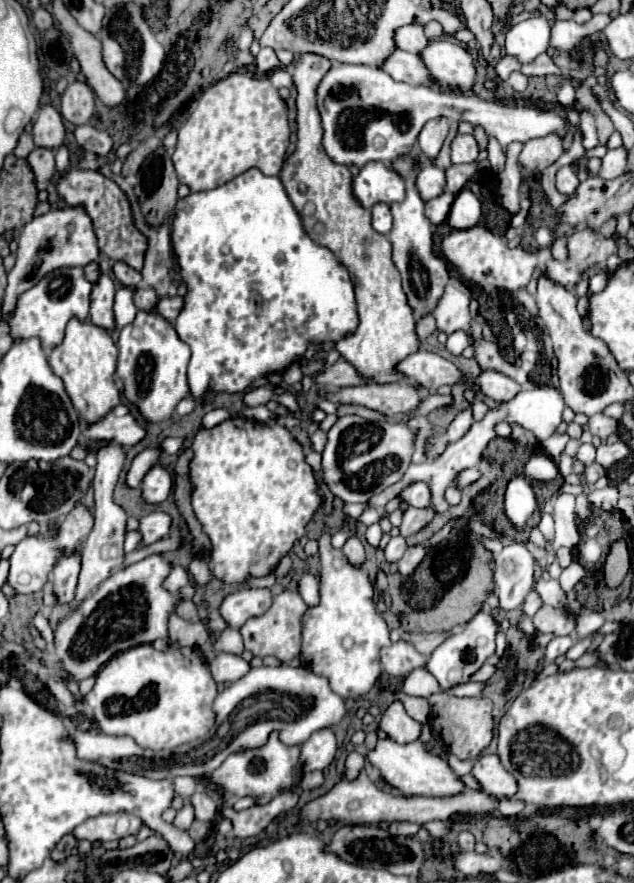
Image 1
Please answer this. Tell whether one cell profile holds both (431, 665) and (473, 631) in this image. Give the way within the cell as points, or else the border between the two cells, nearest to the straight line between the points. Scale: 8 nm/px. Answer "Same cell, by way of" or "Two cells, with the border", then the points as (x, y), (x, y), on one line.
Same cell, by way of (451, 644)

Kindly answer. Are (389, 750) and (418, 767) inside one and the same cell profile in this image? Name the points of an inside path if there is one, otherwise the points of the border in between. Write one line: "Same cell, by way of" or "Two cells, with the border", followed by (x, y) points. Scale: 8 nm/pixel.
Same cell, by way of (417, 768)

